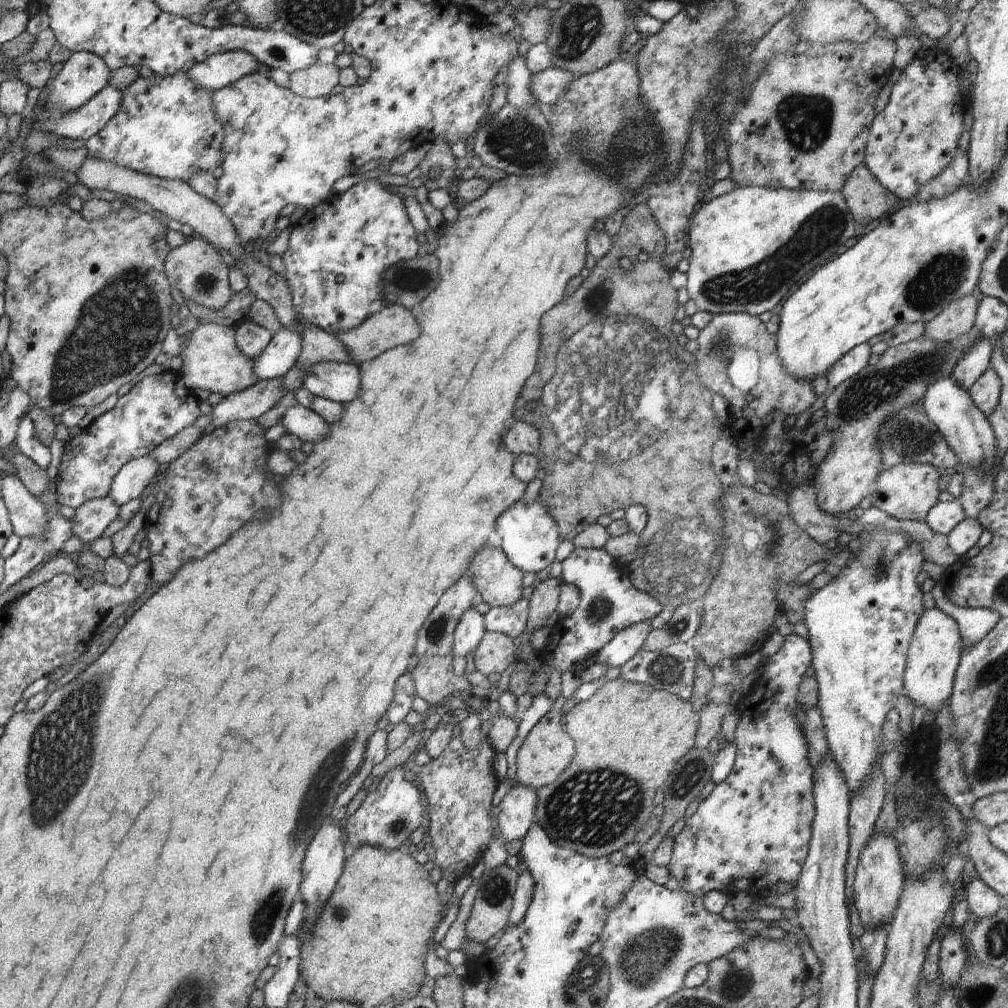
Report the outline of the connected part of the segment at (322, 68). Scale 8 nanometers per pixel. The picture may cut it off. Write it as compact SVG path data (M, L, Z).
M313 64L289 74L289 89L299 97L325 97L339 84L339 68L332 65Z

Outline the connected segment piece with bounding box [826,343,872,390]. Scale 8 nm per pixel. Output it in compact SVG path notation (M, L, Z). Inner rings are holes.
M868 343L859 344L840 358L835 365L831 366L826 374L828 390L832 390L841 382L852 378L857 372L868 366L868 360L872 356L870 347Z

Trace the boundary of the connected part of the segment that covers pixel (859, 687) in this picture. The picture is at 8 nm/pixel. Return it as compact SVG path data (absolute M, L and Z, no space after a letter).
M900 531L863 533L861 536L860 551L854 553L853 561L806 601L804 616L813 656L810 673L819 686L817 706L823 718L827 752L842 771L851 796L862 788L879 758L882 725L888 711L895 708L898 696L904 694L903 676L909 644L916 623L925 611L923 592L916 584L916 576L924 563L920 545Z

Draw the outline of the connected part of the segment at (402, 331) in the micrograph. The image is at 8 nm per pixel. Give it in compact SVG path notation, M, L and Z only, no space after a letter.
M387 305L380 312L364 319L364 322L360 323L356 328L349 331L340 331L334 335L338 337L338 340L350 353L354 364L361 366L380 356L383 352L394 348L394 346L414 342L420 336L420 326L418 326L418 322L414 320L412 314L415 314L415 312L409 311L402 305Z

